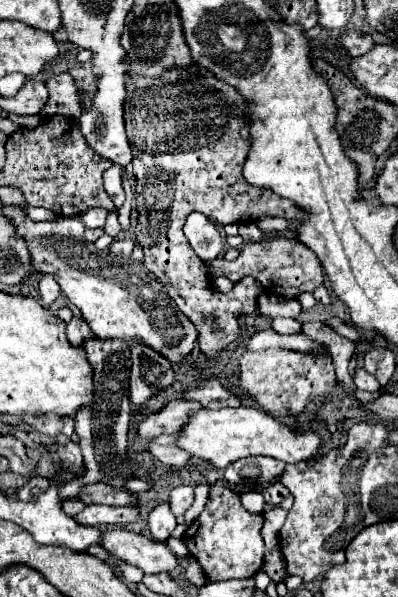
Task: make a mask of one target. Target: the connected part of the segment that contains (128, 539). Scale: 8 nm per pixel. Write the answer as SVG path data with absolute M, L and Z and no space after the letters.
M122 528L104 530L104 550L138 566L146 574L172 572L178 566L178 558L164 542Z

